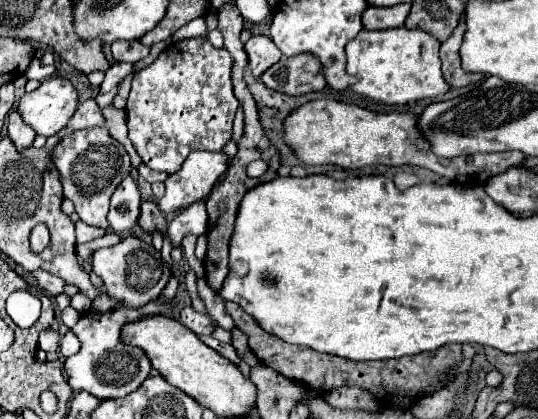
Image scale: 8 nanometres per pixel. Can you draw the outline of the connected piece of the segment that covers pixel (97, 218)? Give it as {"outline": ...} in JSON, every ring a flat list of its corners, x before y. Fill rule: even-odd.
{"outline":[[105,128,77,130,53,148,51,162,59,172,63,196,75,204,75,212,79,214,79,218,89,226,107,230,109,198,115,188,123,182,123,178,131,174,131,156,123,148,123,144,113,140]]}

